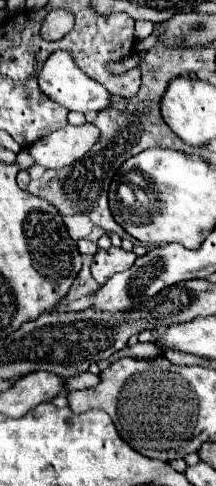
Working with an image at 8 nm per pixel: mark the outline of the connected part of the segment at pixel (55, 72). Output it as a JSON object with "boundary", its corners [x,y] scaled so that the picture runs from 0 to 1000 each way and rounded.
{"boundary":[[[264,103],[218,119],[208,136],[181,148],[181,177],[199,177],[199,189],[218,198],[236,198],[236,206],[255,206],[255,210],[273,210],[347,230],[421,230],[421,226],[458,230],[514,214],[514,189],[477,173],[458,173],[449,165],[412,160],[356,136],[329,107],[301,107],[301,103]]]}

